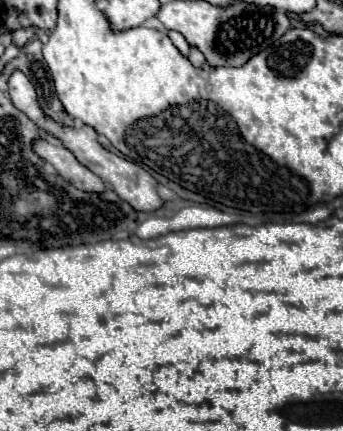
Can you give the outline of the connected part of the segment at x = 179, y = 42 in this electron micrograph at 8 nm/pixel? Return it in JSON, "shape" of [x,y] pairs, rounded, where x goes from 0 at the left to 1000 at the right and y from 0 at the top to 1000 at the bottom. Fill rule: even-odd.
{"shape":[[[493,72],[493,86],[499,86],[499,95],[504,95],[504,104],[528,118],[528,128],[534,132],[551,132],[551,100],[539,95],[539,86],[528,81],[528,77],[516,77],[516,72]]]}

